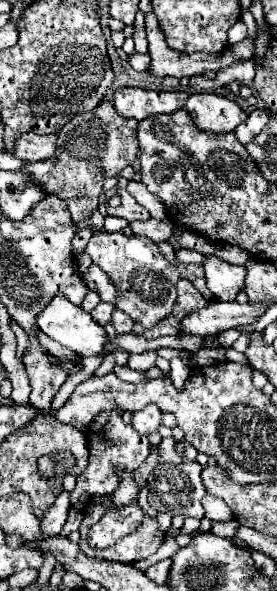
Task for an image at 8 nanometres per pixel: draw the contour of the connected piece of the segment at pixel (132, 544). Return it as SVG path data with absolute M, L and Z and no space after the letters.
M146 518L144 524L140 524L130 536L124 536L110 548L86 548L88 556L98 556L106 560L118 560L124 564L134 564L142 558L148 558L154 554L164 540L164 532L158 530L158 522L152 518Z

